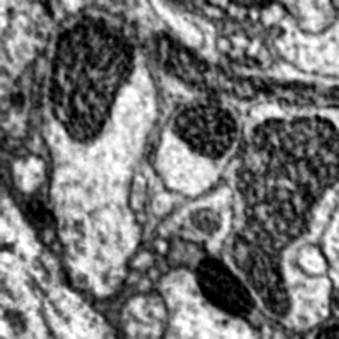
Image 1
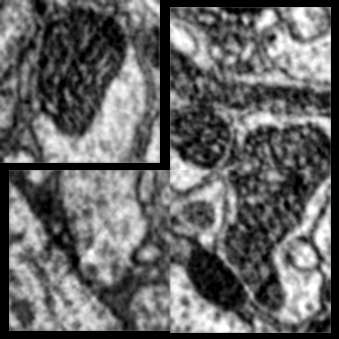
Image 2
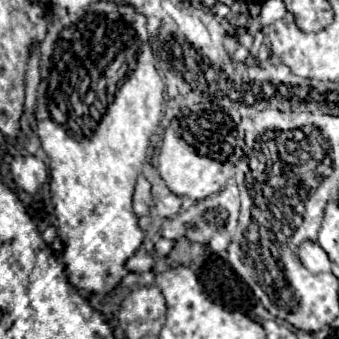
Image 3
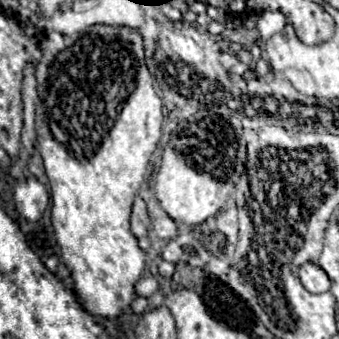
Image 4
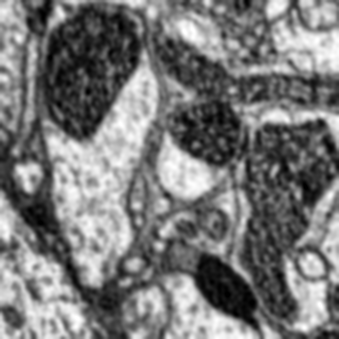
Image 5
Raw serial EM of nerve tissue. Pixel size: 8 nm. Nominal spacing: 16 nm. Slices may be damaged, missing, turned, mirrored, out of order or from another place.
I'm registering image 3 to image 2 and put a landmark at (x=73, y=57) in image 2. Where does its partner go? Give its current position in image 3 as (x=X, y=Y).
(x=84, y=63)

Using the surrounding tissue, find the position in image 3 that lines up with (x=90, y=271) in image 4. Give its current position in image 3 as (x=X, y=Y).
(x=83, y=246)

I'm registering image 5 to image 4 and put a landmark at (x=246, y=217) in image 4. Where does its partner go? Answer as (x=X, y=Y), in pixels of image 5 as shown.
(x=244, y=197)

